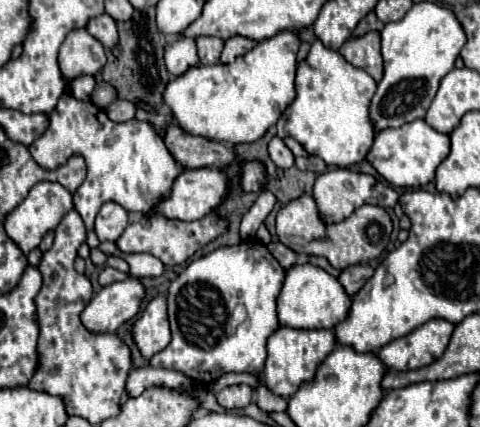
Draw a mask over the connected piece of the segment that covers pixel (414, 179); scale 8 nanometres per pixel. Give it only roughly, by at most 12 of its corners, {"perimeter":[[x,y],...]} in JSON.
{"perimeter":[[424,119],[380,131],[368,163],[394,187],[424,187],[450,153]]}

